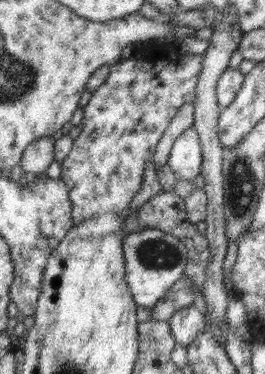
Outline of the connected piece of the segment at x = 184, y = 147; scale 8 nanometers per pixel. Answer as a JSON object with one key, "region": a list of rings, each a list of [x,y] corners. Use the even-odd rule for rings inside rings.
{"region":[[[191,126],[174,141],[167,165],[177,179],[192,181],[201,171],[202,149],[198,132]]]}

